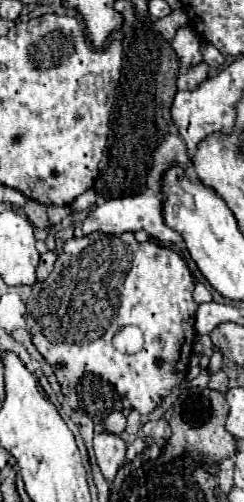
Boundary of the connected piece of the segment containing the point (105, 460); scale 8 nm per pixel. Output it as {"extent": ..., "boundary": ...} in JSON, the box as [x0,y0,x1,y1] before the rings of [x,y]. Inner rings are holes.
{"extent":[94,432,126,482],"boundary":[[[108,432],[94,434],[94,452],[96,452],[96,460],[104,478],[112,482],[118,468],[124,464],[124,454],[126,454],[124,440]]]}

